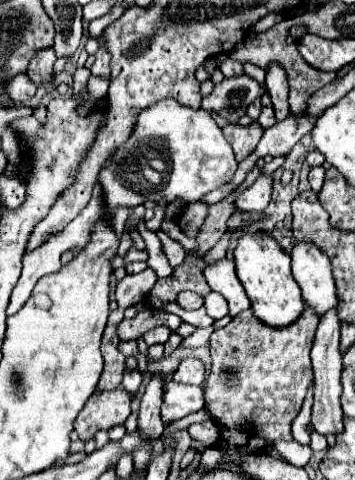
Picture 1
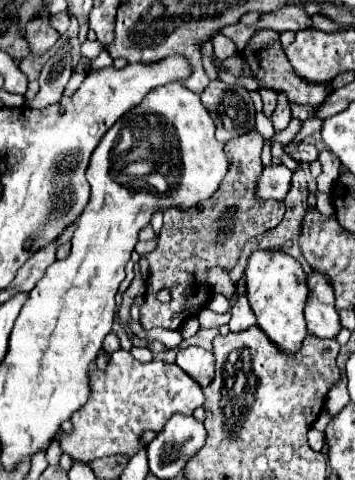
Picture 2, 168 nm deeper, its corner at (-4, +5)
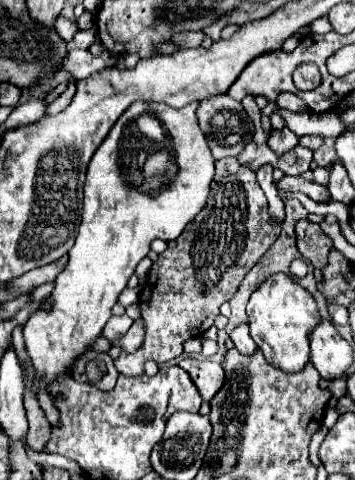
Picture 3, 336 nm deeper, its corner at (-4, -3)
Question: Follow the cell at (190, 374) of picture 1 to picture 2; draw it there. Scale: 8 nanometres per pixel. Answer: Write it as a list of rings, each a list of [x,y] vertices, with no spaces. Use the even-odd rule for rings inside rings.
[[[188,346],[178,352],[176,364],[190,376],[194,378],[202,388],[208,386],[214,378],[214,354],[198,348],[198,346]]]

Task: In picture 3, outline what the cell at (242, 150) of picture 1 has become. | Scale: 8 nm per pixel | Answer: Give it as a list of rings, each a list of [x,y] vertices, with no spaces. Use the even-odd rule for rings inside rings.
[[[222,158],[216,162],[216,174],[210,184],[210,194],[204,204],[204,208],[198,212],[198,216],[184,228],[180,238],[168,242],[168,248],[164,254],[160,254],[160,260],[152,264],[148,272],[146,286],[140,294],[140,308],[142,318],[146,322],[146,338],[142,346],[134,353],[122,353],[114,360],[114,366],[118,374],[124,376],[140,376],[144,372],[144,362],[154,360],[158,364],[174,360],[182,356],[182,344],[188,338],[202,336],[220,314],[220,306],[224,302],[230,302],[230,298],[236,294],[240,282],[244,276],[254,268],[254,264],[268,252],[268,248],[274,244],[274,240],[280,234],[280,226],[270,222],[268,216],[268,204],[262,188],[256,182],[256,172],[242,166],[236,158]]]

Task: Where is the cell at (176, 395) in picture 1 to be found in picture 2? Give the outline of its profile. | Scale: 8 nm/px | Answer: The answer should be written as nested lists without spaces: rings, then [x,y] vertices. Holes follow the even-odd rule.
[[[126,350],[114,352],[106,370],[94,368],[90,380],[90,400],[72,414],[70,420],[74,430],[70,434],[62,434],[60,438],[62,450],[80,462],[92,462],[96,458],[116,454],[134,456],[140,448],[144,448],[144,444],[138,440],[144,430],[158,432],[176,412],[192,416],[192,412],[204,404],[202,386],[176,364],[160,360],[142,364]]]

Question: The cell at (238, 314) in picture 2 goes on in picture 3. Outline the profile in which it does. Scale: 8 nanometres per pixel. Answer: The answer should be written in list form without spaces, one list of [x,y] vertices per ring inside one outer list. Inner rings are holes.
[[[242,324],[242,326],[238,326],[232,334],[230,334],[230,338],[232,338],[232,342],[234,342],[234,348],[240,352],[240,354],[244,354],[244,356],[250,356],[252,352],[256,352],[256,344],[254,344],[254,340],[250,338],[250,332],[248,332],[248,324]]]

